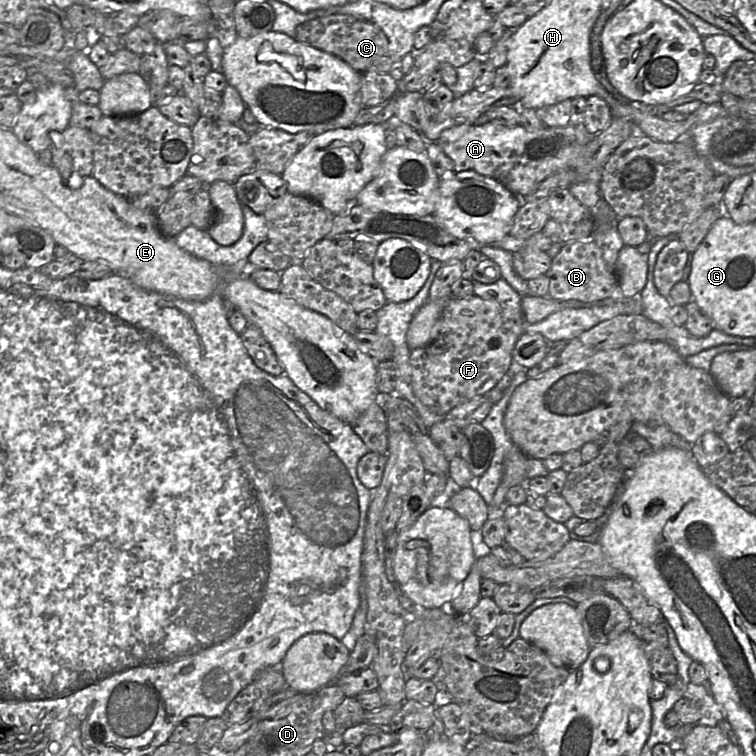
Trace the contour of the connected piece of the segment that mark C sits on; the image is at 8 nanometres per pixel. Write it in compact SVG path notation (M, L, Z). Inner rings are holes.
M333 14L315 18L297 26L295 39L342 59L359 73L389 73L394 67L387 36L379 26L363 17Z

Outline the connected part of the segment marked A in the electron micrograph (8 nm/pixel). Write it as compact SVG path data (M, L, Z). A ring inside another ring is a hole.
M577 119L565 127L545 126L536 131L490 121L443 130L436 143L452 161L454 172L474 170L497 180L515 196L525 197L547 177L569 167L592 136Z

